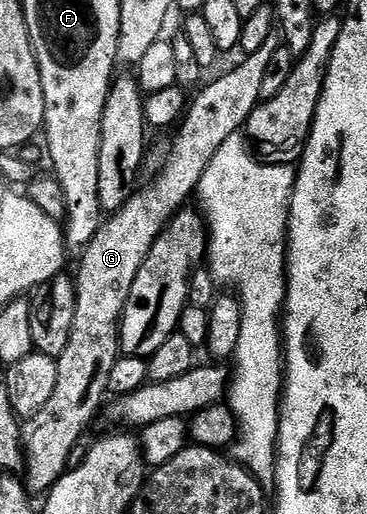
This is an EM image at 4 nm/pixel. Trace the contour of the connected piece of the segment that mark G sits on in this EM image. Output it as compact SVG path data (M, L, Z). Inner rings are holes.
M273 33L257 53L246 56L244 63L237 64L228 75L213 80L208 87L198 88L199 96L190 100L159 176L151 187L140 186L122 209L108 214L99 224L93 241L78 256L79 272L73 275L77 309L69 345L57 357L57 385L49 401L37 413L26 416L21 427L25 484L29 492L50 492L51 486L67 474L71 450L78 445L83 430L94 421L95 414L98 411L100 414L105 403L103 395L108 394L107 378L121 357L119 322L125 301L129 301L129 289L133 289L133 281L137 281L137 273L157 237L175 214L184 210L183 202L198 192L201 177L205 177L205 169L209 169L209 161L213 161L217 149L246 128L248 117L261 101L259 94L269 57L280 45L280 36Z

